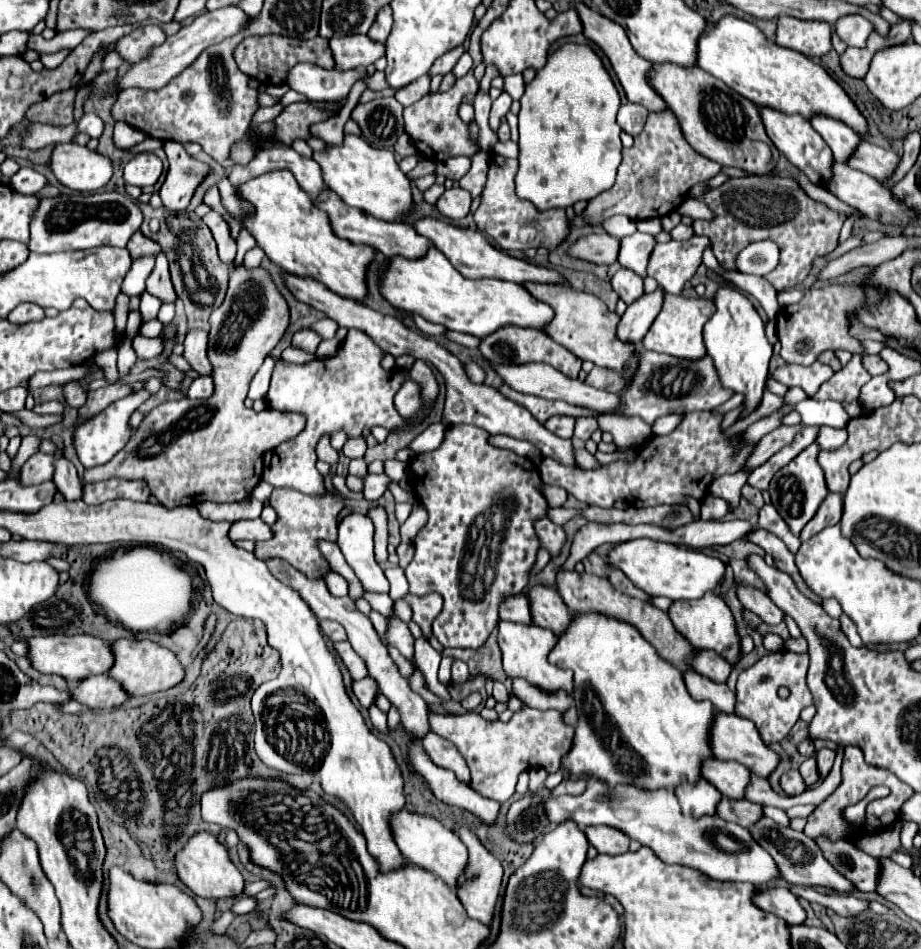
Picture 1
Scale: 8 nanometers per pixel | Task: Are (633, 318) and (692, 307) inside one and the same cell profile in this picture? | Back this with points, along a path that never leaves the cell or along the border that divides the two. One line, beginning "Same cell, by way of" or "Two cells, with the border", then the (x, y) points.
Two cells, with the border (640, 346), (645, 334), (647, 334), (655, 318), (657, 318), (662, 310), (666, 293)

